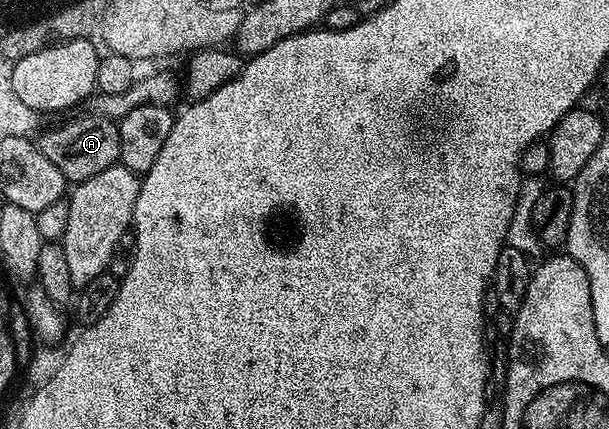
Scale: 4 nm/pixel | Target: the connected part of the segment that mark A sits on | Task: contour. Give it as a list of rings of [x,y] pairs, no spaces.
[[[88,111],[85,117],[72,117],[53,129],[48,129],[34,144],[62,171],[65,182],[79,183],[106,171],[120,159],[120,127],[111,117],[102,117]]]

